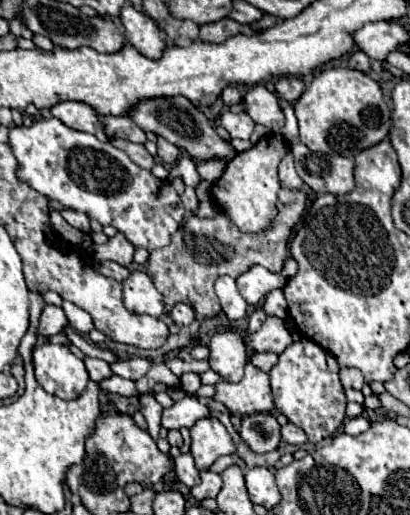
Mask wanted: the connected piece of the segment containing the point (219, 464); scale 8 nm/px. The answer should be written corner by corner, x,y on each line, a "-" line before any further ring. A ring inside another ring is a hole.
226,455
226,457
220,457
220,459
216,459
216,461
214,461
214,465
210,467
210,471
214,471
214,473
222,473
222,471
224,471
228,465
240,465
242,469
246,467
242,459
234,457
234,455
232,455
232,457
230,457
230,455

